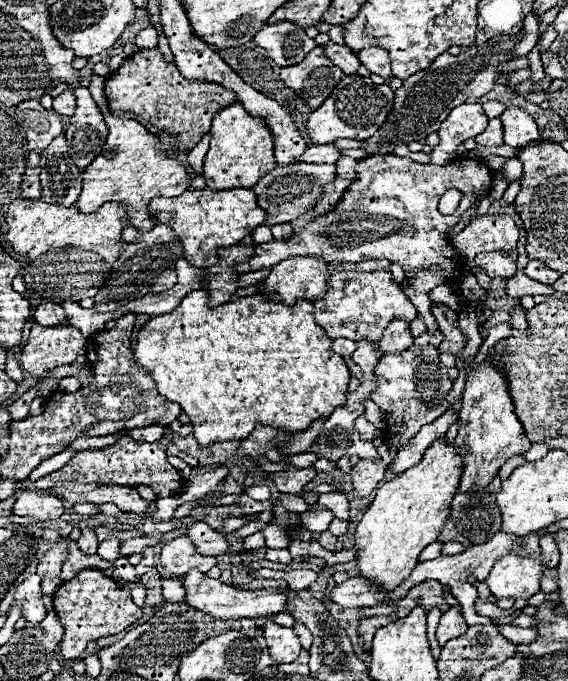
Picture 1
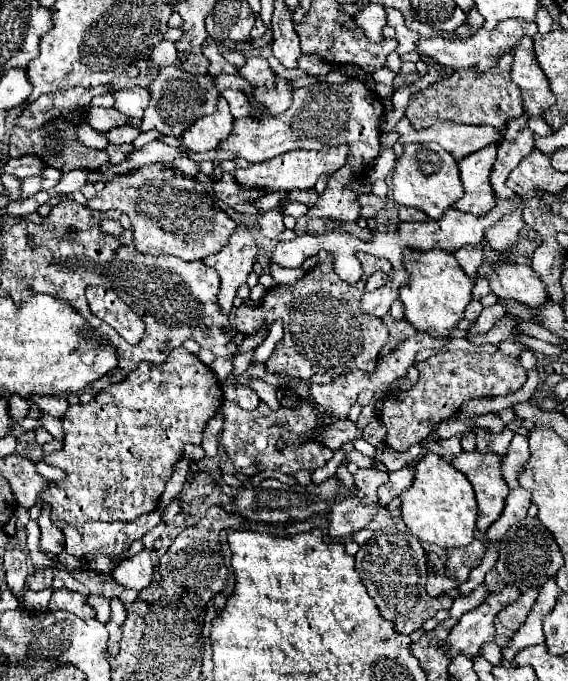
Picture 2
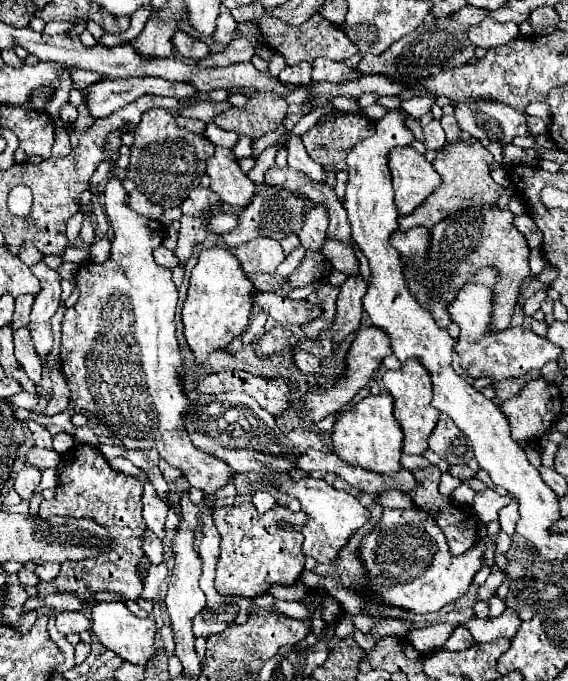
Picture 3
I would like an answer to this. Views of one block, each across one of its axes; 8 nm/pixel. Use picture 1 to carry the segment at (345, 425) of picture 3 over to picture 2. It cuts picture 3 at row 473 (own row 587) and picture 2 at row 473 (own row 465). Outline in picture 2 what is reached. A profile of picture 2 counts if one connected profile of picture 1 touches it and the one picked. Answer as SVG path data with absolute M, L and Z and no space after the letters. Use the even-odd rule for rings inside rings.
M430 452L416 464L416 478L410 490L400 494L402 520L410 532L428 544L442 548L468 546L474 540L476 530L476 498L468 478L464 478L454 466L444 462L438 454Z

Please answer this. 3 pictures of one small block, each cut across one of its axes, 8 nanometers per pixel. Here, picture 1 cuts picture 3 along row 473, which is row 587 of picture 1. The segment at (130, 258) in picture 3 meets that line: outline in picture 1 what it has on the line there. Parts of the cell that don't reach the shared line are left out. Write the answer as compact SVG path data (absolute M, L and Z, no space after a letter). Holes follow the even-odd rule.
M190 570L182 578L182 586L186 592L186 602L194 606L196 610L210 614L214 618L222 620L240 620L240 618L260 618L268 614L278 614L286 610L286 594L282 594L278 588L266 588L266 590L238 590L234 586L228 586L220 580L208 578L200 570Z

